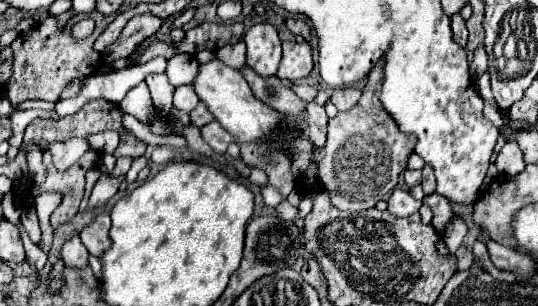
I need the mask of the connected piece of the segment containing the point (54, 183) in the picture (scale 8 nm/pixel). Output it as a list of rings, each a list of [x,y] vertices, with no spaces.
[[[87,151],[73,167],[67,169],[67,173],[59,173],[53,167],[51,157],[43,157],[43,161],[45,161],[49,173],[47,173],[47,179],[41,189],[63,193],[63,203],[51,215],[51,223],[53,223],[53,227],[57,227],[57,225],[69,221],[71,217],[75,217],[79,211],[79,203],[81,203],[83,191],[85,191],[85,171],[99,163],[99,155],[95,151]]]

